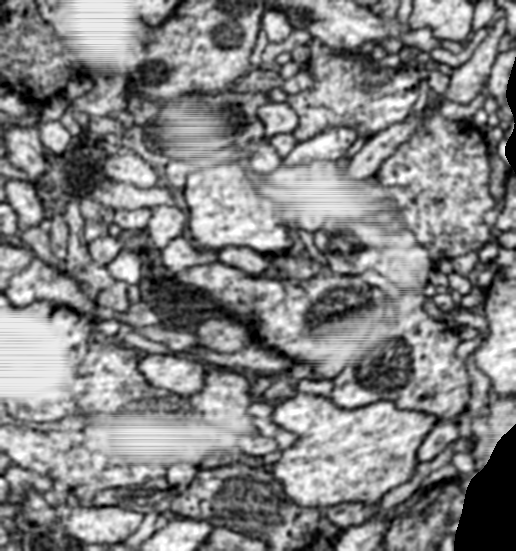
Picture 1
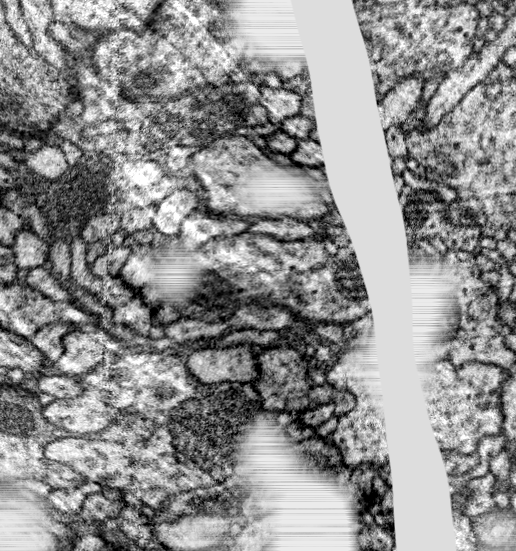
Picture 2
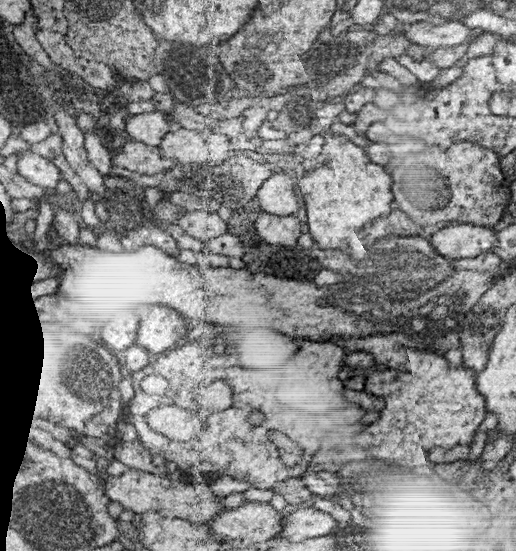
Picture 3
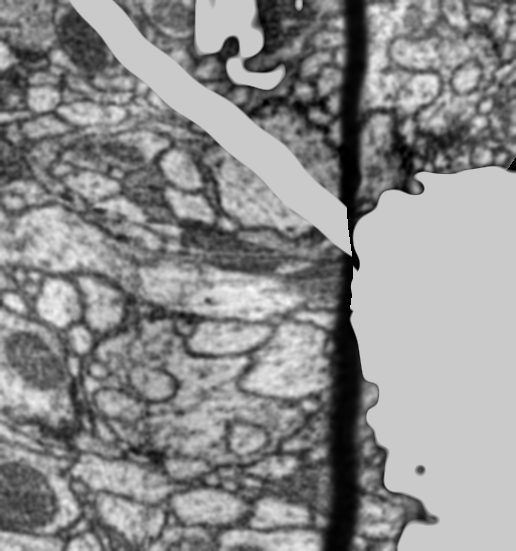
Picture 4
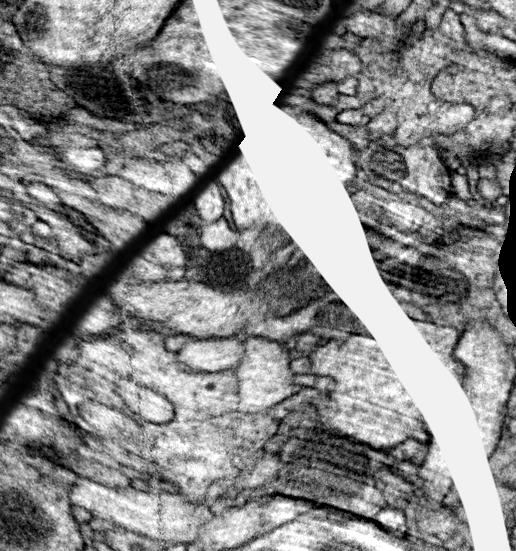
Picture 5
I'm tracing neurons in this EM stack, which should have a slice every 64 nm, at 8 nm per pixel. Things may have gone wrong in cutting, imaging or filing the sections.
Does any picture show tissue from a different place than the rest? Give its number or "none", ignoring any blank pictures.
none

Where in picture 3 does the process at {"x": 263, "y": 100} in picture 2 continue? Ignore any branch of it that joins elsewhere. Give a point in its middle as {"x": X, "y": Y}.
{"x": 391, "y": 66}

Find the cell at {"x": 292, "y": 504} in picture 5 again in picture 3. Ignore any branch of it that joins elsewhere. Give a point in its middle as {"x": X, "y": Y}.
{"x": 308, "y": 522}

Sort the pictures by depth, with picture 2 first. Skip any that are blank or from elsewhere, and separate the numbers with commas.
2, 1, 5, 4, 3

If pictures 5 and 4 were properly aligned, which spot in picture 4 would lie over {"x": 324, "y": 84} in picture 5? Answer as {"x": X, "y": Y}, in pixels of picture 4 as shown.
{"x": 312, "y": 54}

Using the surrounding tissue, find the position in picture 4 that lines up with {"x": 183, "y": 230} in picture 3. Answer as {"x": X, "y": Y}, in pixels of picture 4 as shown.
{"x": 65, "y": 185}

